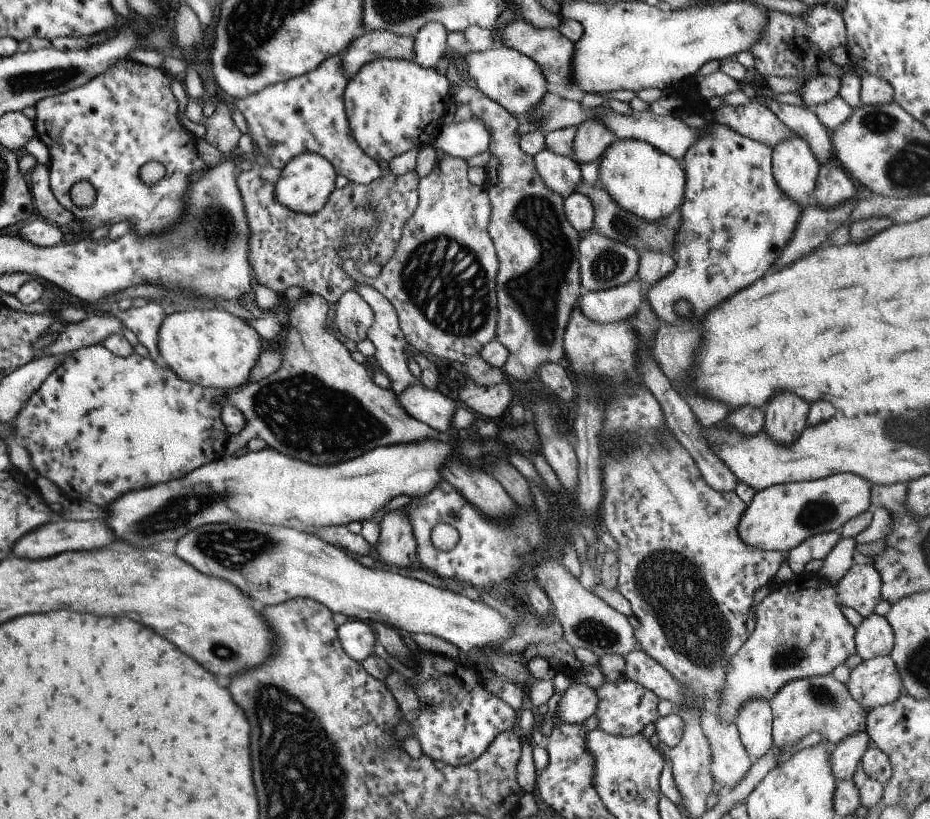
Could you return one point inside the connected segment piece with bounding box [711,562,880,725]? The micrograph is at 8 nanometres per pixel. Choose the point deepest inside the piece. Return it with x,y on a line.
799,632

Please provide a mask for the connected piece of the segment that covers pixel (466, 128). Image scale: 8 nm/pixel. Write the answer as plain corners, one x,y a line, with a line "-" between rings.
477,118
455,123
441,128
435,137
433,147
450,157
464,161
488,148
490,136
484,124

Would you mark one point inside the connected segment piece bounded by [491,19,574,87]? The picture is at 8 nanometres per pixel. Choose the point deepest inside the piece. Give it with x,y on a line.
552,52

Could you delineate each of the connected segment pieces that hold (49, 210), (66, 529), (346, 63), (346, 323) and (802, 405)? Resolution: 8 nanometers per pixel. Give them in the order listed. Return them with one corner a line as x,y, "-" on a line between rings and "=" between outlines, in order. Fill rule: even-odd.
36,164
30,172
28,189
32,193
36,217
59,227
61,224
67,224
73,218
72,214
66,211
53,196
47,180
47,170
47,167
=
49,522
21,536
11,550
19,558
37,560
65,550
99,548
111,540
101,522
=
367,31
353,39
341,52
342,69
347,80
366,62
378,59
412,60
412,36
401,36
389,31
=
355,292
341,296
336,304
336,316
333,320
341,334
355,343
365,339
371,323
370,306
=
777,392
763,408
763,430
776,442
788,445
805,428
807,402
789,392

